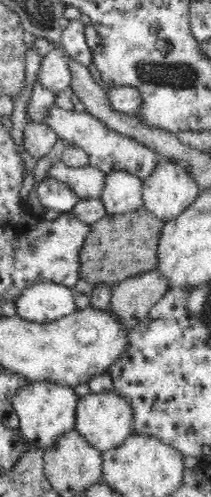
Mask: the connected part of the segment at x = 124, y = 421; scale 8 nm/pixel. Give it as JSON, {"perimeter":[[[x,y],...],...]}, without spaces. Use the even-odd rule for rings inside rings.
{"perimeter":[[[114,391],[106,393],[90,392],[78,400],[75,410],[75,429],[88,443],[91,443],[92,447],[99,449],[101,452],[120,447],[120,444],[133,434],[133,409],[130,407],[128,400],[124,399],[119,393]]]}

